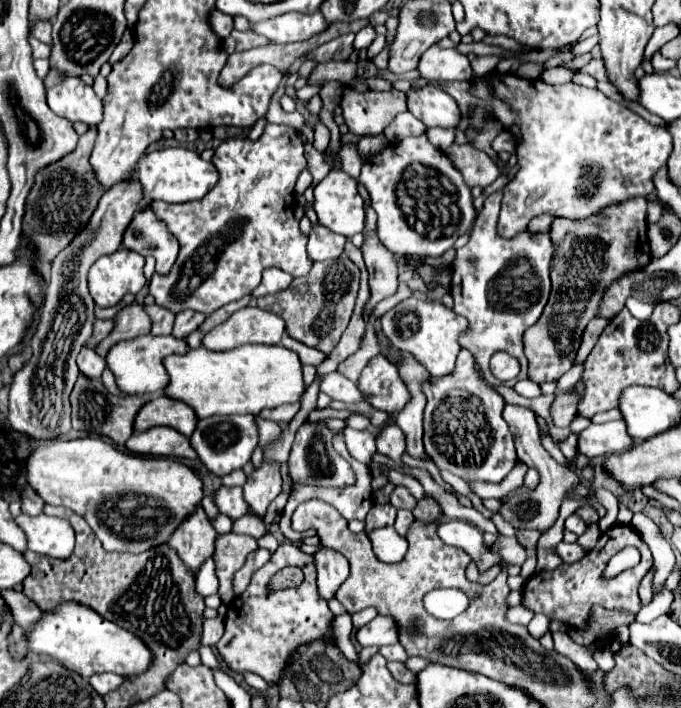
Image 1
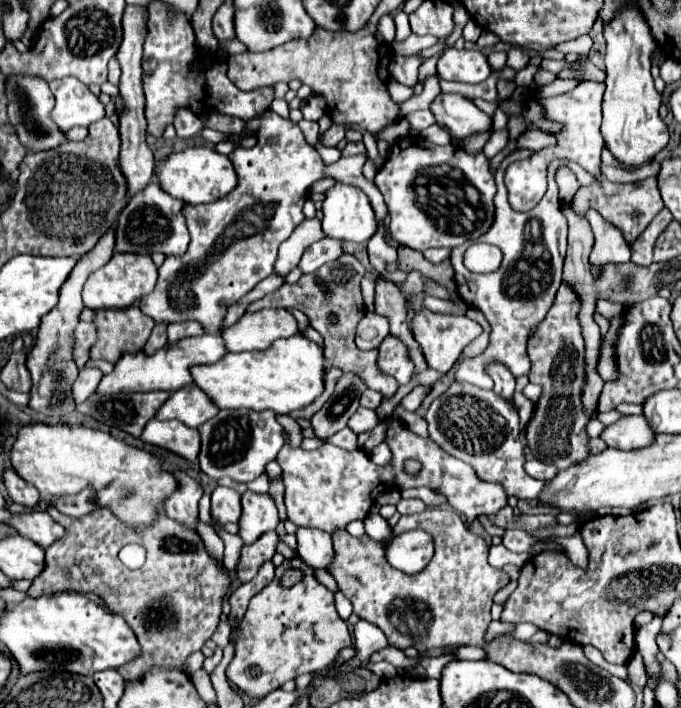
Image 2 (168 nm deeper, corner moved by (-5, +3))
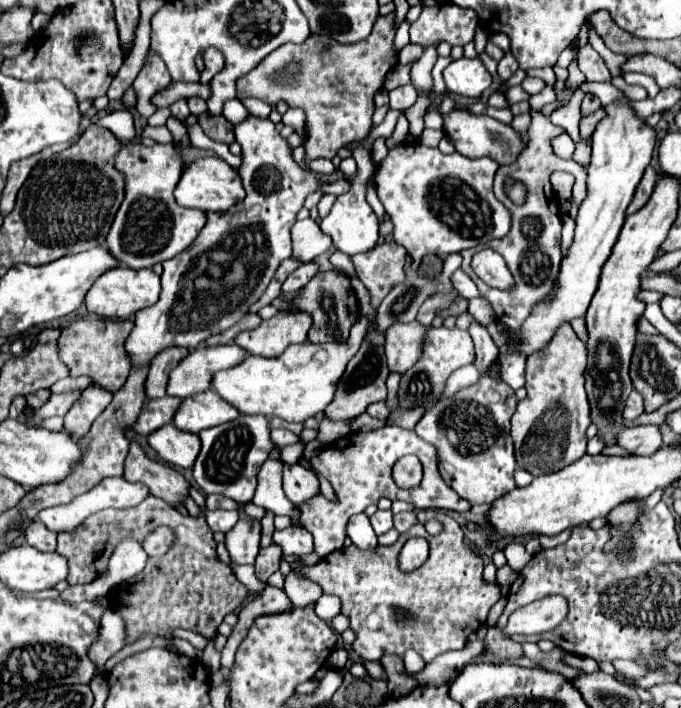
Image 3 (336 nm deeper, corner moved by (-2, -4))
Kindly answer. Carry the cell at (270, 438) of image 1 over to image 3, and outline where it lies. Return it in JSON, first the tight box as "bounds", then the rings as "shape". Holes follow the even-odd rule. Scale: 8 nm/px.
{"bounds":[300,425,470,557],"shape":[[[384,425],[380,429],[374,431],[352,431],[350,435],[346,435],[344,439],[338,439],[336,443],[324,447],[320,451],[320,455],[314,455],[312,459],[308,459],[312,471],[316,475],[324,475],[332,487],[336,487],[336,495],[338,495],[338,503],[326,501],[320,493],[308,501],[306,505],[300,505],[300,521],[304,525],[304,529],[308,529],[314,537],[314,551],[318,553],[318,557],[326,557],[332,551],[338,551],[346,539],[344,533],[344,525],[346,521],[356,515],[362,513],[368,505],[378,503],[380,497],[388,497],[390,501],[408,501],[414,503],[416,509],[450,509],[450,511],[468,511],[470,503],[462,501],[462,497],[458,497],[454,493],[454,489],[450,489],[440,473],[438,473],[438,457],[436,457],[436,449],[422,441],[414,431],[396,427],[396,425]],[[404,455],[416,455],[422,463],[424,469],[424,477],[422,483],[410,489],[402,489],[394,483],[392,479],[392,465],[396,463],[396,459],[404,457]]]}

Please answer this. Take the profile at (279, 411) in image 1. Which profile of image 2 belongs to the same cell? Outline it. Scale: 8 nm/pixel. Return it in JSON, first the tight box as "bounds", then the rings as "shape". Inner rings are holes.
{"bounds":[277,414,301,446],"shape":[[[279,414],[277,416],[277,422],[287,430],[287,434],[289,434],[289,440],[291,440],[291,446],[299,446],[301,444],[301,428],[299,428],[299,424],[291,418],[291,416],[287,416],[287,414]]]}

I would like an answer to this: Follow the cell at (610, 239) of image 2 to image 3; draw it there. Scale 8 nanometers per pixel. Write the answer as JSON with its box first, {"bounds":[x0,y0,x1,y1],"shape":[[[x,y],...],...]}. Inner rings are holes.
{"bounds":[462,85,587,331],"shape":[[[546,85],[538,95],[532,95],[530,97],[530,105],[532,105],[532,123],[528,127],[528,149],[524,149],[522,157],[518,157],[518,161],[514,165],[504,165],[498,169],[496,173],[496,179],[494,179],[494,195],[498,197],[498,201],[502,201],[510,211],[512,211],[512,227],[508,231],[506,237],[498,239],[498,241],[490,241],[486,245],[480,245],[480,247],[474,247],[474,249],[466,249],[462,251],[462,269],[472,277],[472,281],[478,285],[480,293],[490,301],[490,305],[494,307],[496,311],[496,317],[510,329],[510,331],[518,331],[518,325],[530,315],[530,305],[534,305],[534,301],[538,301],[538,297],[544,297],[552,285],[554,285],[554,277],[558,275],[558,265],[562,261],[562,251],[560,251],[560,231],[562,231],[562,219],[558,215],[558,205],[554,201],[554,195],[552,195],[552,187],[550,187],[550,175],[554,171],[568,171],[573,173],[575,178],[575,184],[573,186],[573,198],[574,201],[580,205],[586,197],[586,179],[587,172],[578,165],[575,161],[564,161],[560,157],[554,155],[554,149],[552,149],[552,139],[556,135],[562,135],[564,129],[562,127],[556,127],[552,125],[544,115],[540,115],[538,109],[542,109],[542,105],[546,101],[552,101],[556,99],[556,91],[552,85]],[[506,177],[508,179],[514,179],[518,183],[522,183],[526,187],[526,205],[516,205],[512,203],[512,199],[508,199],[506,191],[504,191],[504,185],[506,185]],[[482,247],[490,247],[494,251],[498,251],[508,269],[512,271],[514,275],[514,281],[516,281],[516,289],[512,291],[500,291],[500,289],[492,289],[488,287],[482,279],[478,279],[476,273],[472,273],[472,267],[470,267],[470,261],[472,261],[472,255],[478,253]]]}

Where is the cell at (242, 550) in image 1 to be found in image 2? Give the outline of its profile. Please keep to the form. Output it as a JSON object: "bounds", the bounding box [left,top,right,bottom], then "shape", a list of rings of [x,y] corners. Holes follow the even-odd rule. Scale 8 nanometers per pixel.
{"bounds":[235,532,277,582],"shape":[[[265,532],[261,534],[261,538],[257,538],[253,544],[245,544],[241,548],[241,556],[239,556],[239,564],[235,568],[235,574],[241,582],[249,582],[259,566],[265,562],[265,560],[271,560],[273,554],[275,554],[275,546],[277,546],[277,532]]]}

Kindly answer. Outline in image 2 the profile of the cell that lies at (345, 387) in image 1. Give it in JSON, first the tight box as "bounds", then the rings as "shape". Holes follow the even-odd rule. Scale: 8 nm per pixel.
{"bounds":[359,390,381,408],"shape":[[[365,390],[363,394],[361,394],[361,398],[359,398],[359,404],[363,406],[363,408],[377,408],[379,406],[379,402],[381,402],[381,394],[379,392],[375,392],[375,390]]]}

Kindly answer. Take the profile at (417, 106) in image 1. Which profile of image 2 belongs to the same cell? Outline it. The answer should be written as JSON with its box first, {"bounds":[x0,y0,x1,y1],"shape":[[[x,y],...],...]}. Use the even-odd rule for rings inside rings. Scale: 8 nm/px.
{"bounds":[431,94,491,140],"shape":[[[439,94],[431,102],[437,124],[455,140],[463,140],[475,132],[491,128],[491,118],[461,94]]]}

